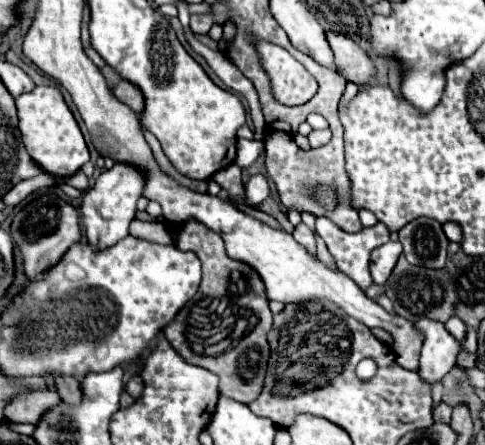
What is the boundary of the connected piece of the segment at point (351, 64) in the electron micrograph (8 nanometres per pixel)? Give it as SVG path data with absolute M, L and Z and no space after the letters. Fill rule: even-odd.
M326 32L326 36L334 50L338 66L342 68L350 82L368 84L372 78L376 78L376 68L370 54L366 54L354 40L332 32Z

